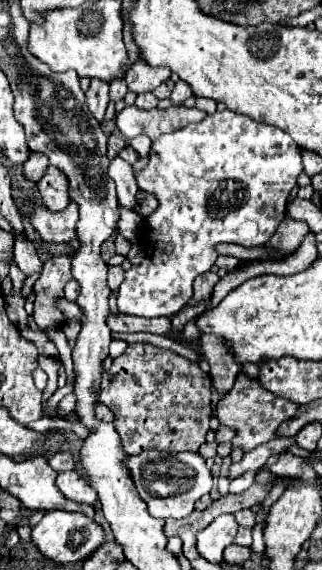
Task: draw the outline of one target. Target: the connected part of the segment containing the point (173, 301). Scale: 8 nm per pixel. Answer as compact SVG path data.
M232 110L214 112L202 122L188 124L178 132L154 140L150 162L146 170L136 172L136 180L140 190L156 194L160 206L146 218L148 235L143 248L146 258L142 264L126 272L118 290L118 310L144 318L174 316L190 302L194 278L208 272L218 258L214 252L216 244L232 242L252 248L264 246L274 236L278 224L286 218L286 200L302 170L300 148L286 132Z

